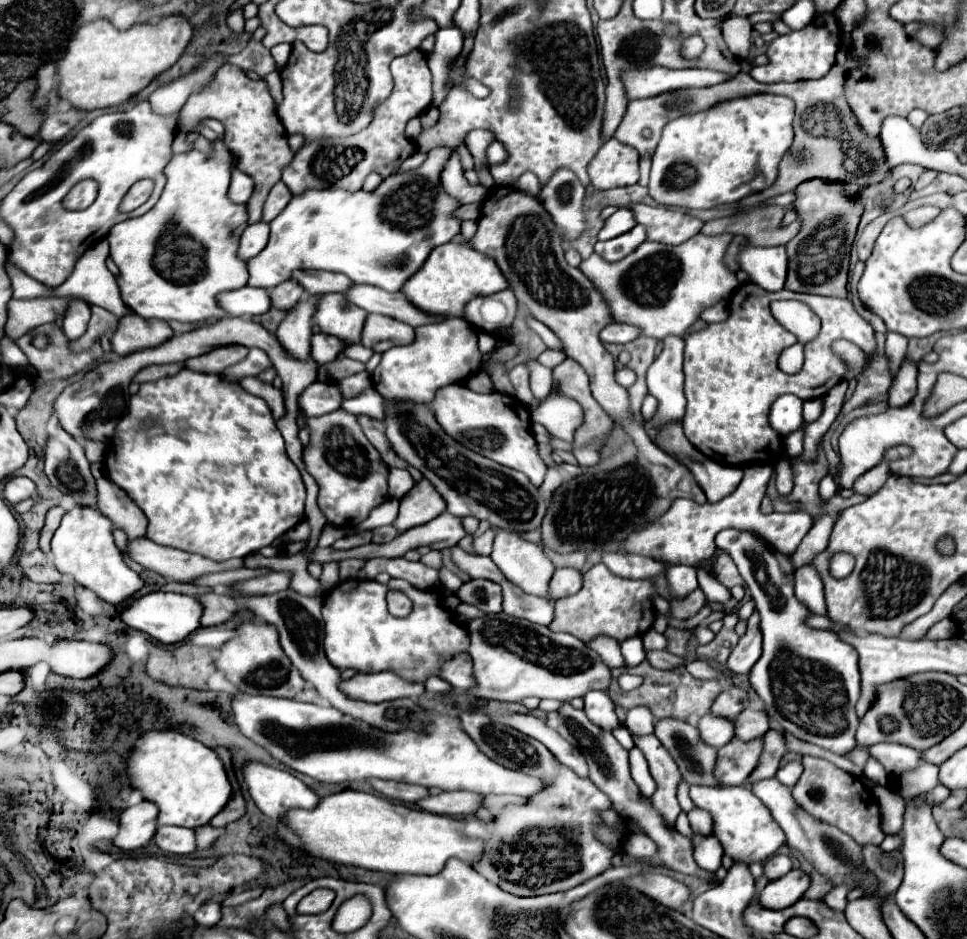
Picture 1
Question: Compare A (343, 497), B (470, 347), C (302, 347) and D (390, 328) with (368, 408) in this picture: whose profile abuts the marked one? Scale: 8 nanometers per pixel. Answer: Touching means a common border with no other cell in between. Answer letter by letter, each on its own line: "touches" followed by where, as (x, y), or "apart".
A: touches (348, 411)
B: touches (379, 392)
C: apart
D: apart

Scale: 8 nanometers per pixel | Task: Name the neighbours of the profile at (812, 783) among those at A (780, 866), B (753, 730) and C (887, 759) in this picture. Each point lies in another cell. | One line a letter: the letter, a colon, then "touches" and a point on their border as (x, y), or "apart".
A: apart
B: apart
C: apart

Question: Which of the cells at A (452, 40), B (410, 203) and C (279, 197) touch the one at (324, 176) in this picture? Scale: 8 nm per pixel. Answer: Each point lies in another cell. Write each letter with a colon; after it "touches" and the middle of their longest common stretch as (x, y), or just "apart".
A: touches (431, 78)
B: touches (329, 188)
C: touches (288, 188)

